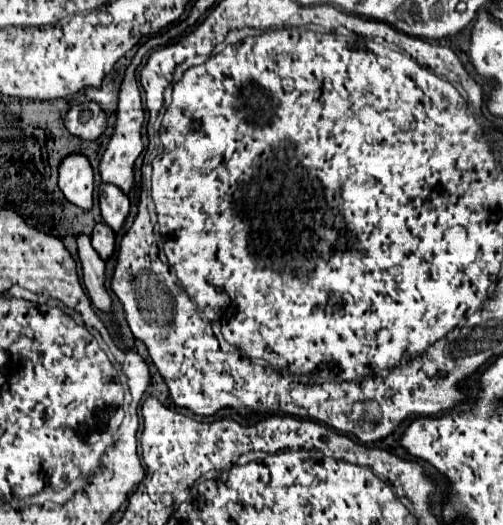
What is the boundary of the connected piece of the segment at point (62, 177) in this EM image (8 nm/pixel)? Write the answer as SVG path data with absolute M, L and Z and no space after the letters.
M71 153L59 165L59 189L65 199L81 209L93 205L93 169L83 153Z

